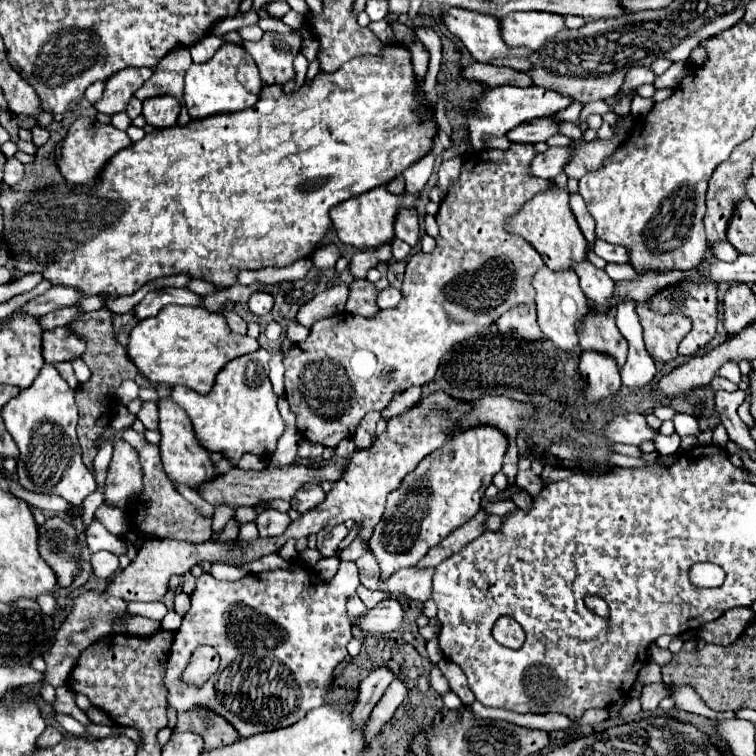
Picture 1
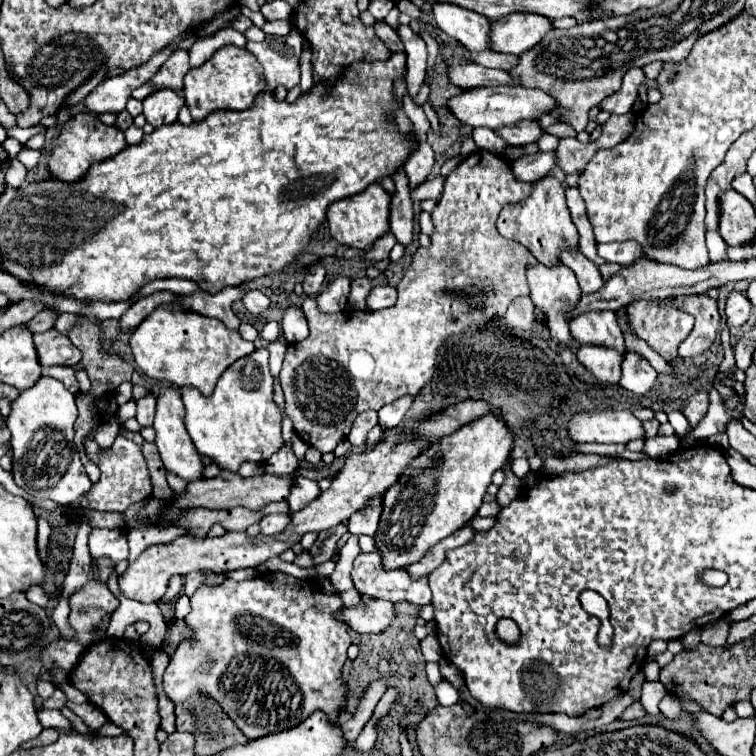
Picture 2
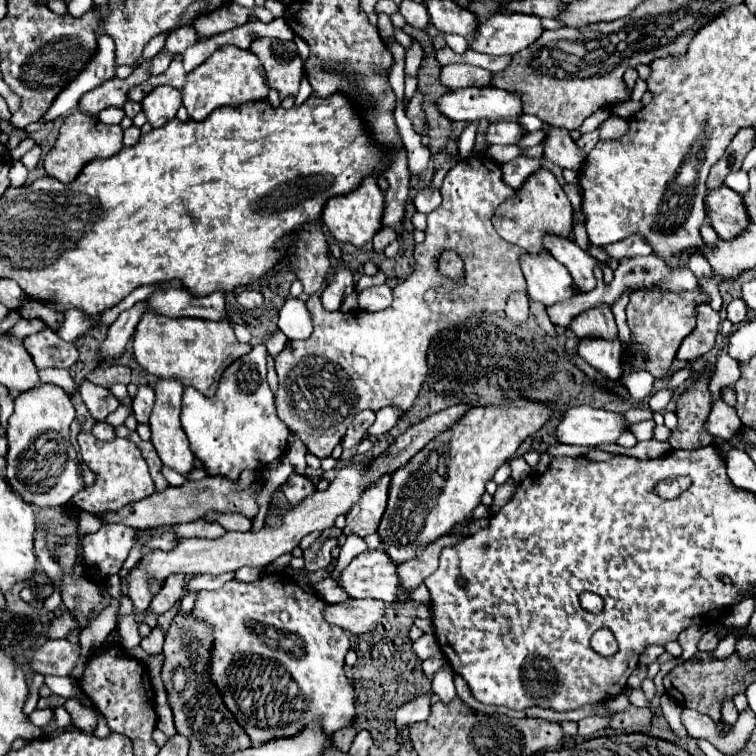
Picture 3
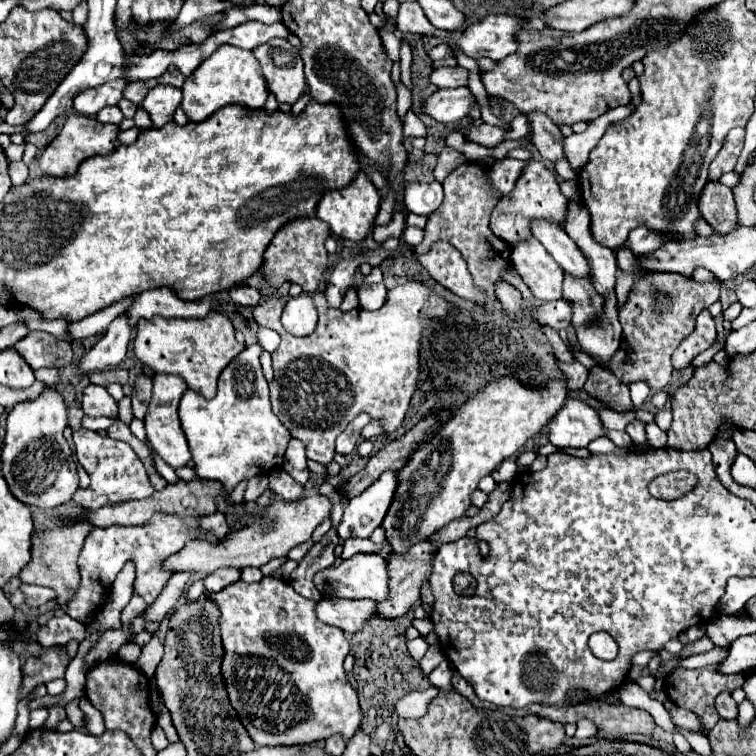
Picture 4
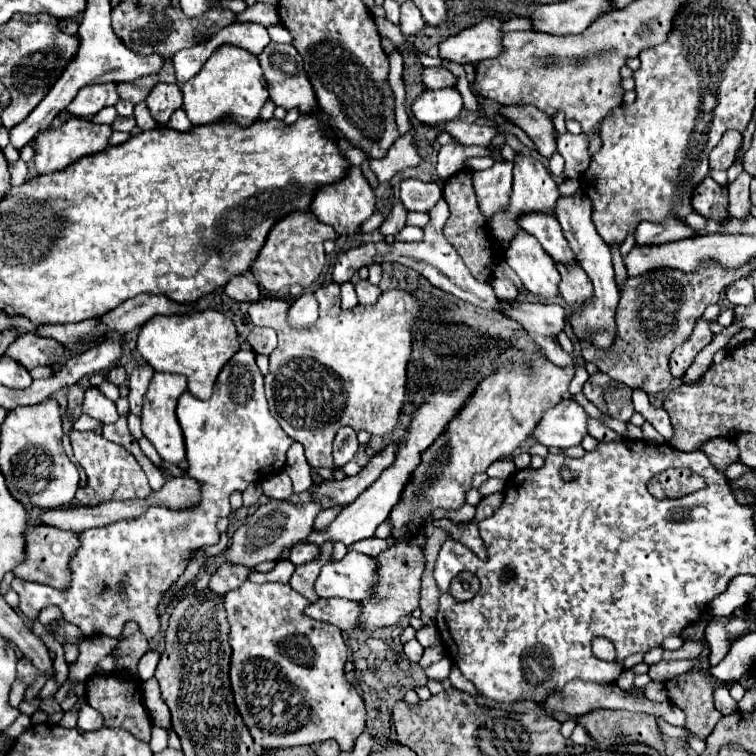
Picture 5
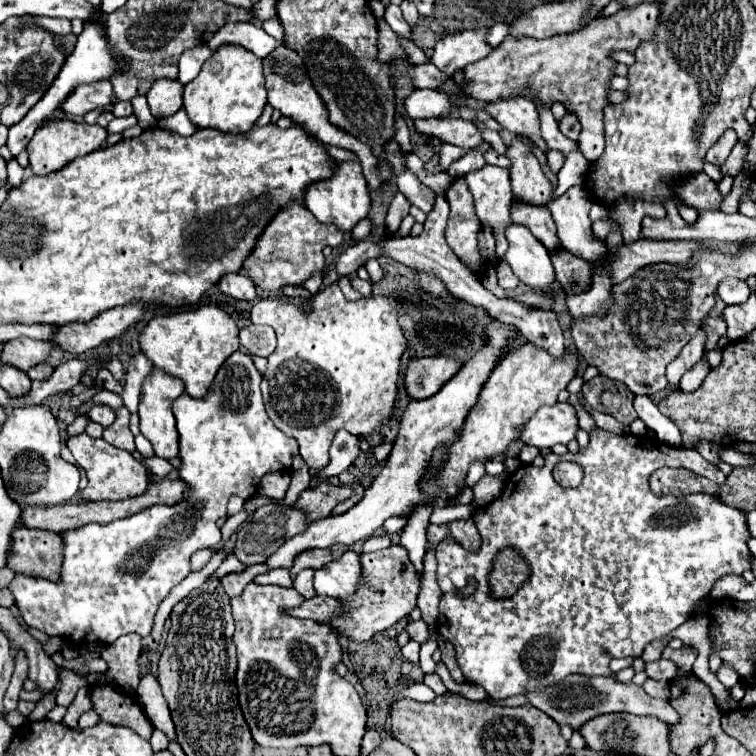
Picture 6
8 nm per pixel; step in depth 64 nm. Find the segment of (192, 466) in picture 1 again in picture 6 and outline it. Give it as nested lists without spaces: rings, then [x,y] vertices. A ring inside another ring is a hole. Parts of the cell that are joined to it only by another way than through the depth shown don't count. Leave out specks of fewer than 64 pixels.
[[[156,366],[142,382],[142,396],[140,396],[140,406],[138,406],[140,432],[150,440],[154,454],[164,460],[178,458],[178,432],[176,432],[176,420],[172,416],[172,402],[180,394],[184,394],[184,382],[180,382],[180,378],[164,372]]]

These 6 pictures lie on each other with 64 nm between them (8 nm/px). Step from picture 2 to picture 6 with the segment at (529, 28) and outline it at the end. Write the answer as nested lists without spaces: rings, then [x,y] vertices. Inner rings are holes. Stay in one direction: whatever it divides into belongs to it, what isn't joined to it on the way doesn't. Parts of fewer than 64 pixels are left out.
[[[480,28],[472,32],[456,32],[456,34],[444,36],[434,46],[434,54],[430,62],[436,68],[440,68],[446,74],[446,78],[452,78],[456,70],[462,70],[466,64],[472,64],[488,56],[492,48],[484,42],[486,32],[488,28]]]

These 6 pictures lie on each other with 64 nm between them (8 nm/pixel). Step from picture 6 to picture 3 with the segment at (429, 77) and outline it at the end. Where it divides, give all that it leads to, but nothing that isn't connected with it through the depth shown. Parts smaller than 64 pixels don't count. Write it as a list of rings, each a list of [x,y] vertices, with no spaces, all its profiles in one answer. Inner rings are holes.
[[[450,64],[440,70],[440,82],[450,88],[466,88],[466,86],[488,86],[492,80],[492,72],[470,66],[470,64]]]

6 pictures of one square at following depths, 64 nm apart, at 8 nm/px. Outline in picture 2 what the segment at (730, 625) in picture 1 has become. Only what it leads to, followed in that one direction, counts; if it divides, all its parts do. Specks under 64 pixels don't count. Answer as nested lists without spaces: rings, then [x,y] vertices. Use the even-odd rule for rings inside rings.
[[[718,620],[716,624],[708,624],[706,630],[702,630],[702,644],[706,646],[724,646],[728,638],[730,624],[726,620]]]

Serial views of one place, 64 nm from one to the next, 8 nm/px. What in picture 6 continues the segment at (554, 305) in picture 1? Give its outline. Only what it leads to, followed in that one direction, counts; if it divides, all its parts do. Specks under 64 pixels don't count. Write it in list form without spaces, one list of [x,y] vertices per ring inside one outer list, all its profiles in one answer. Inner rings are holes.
[[[510,224],[506,228],[506,238],[506,260],[512,266],[514,274],[520,278],[520,282],[538,292],[548,290],[554,284],[556,276],[544,244],[540,244],[540,240],[536,240],[532,232],[528,232],[528,228],[520,224]]]

